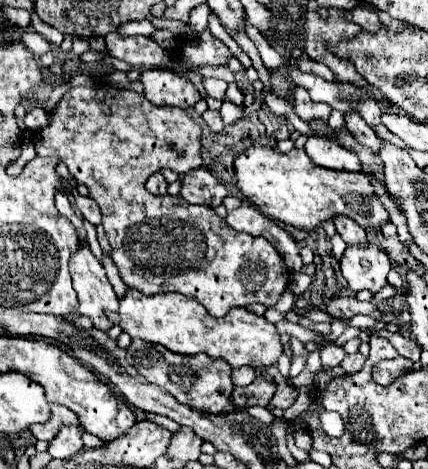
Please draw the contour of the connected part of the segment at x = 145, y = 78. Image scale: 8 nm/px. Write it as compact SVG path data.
M166 68L144 70L140 74L140 82L144 86L144 96L156 106L190 108L202 98L192 82Z

